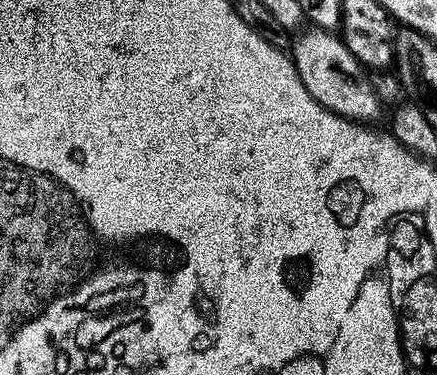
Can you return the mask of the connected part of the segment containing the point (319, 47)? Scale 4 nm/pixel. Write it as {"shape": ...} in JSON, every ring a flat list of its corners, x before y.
{"shape":[[309,30,292,43,294,68,304,89,308,89,308,93,312,93,312,97,334,115,343,115,363,125,373,124,373,119,384,110,384,104,370,84,367,68,352,57,348,45,334,31]]}

